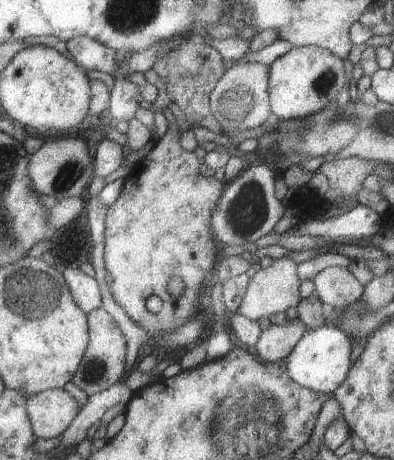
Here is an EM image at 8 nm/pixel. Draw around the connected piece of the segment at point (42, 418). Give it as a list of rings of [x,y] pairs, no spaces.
[[[56,388],[30,397],[29,412],[37,437],[62,436],[83,411],[84,404],[70,388]]]

